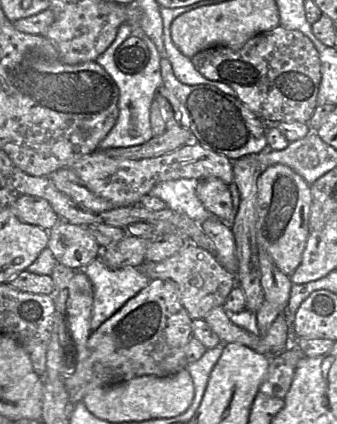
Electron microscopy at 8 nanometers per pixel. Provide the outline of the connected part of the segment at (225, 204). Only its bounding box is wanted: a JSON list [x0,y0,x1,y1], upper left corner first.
[196,178,234,219]

